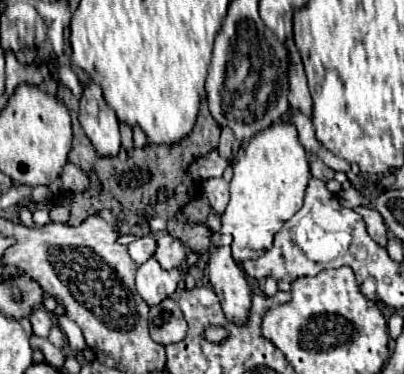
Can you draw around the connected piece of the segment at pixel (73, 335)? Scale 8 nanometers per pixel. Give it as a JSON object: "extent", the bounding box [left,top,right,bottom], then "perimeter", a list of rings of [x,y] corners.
{"extent":[58,316,86,350],"perimeter":[[[62,316],[62,318],[58,318],[58,324],[60,324],[62,332],[66,334],[68,344],[70,344],[74,350],[84,350],[84,348],[86,348],[86,342],[84,342],[84,338],[82,338],[82,334],[80,334],[80,328],[78,328],[70,318]]]}

